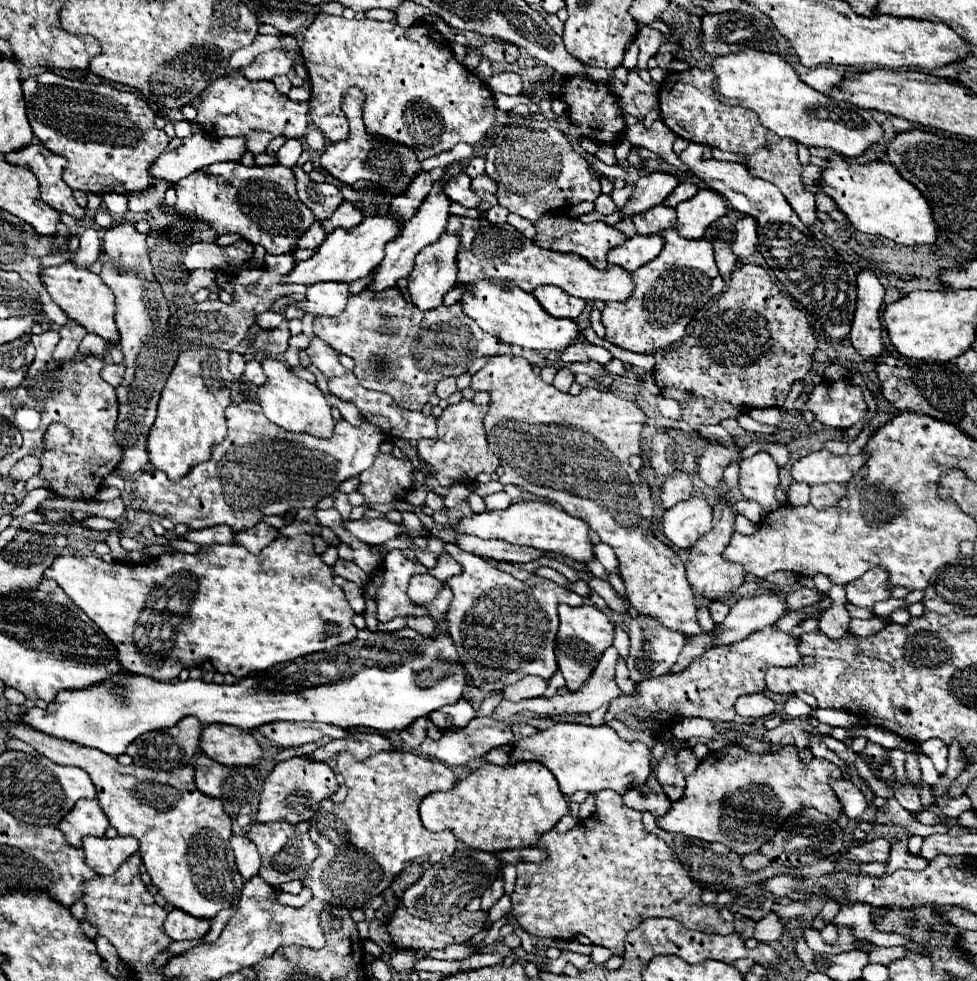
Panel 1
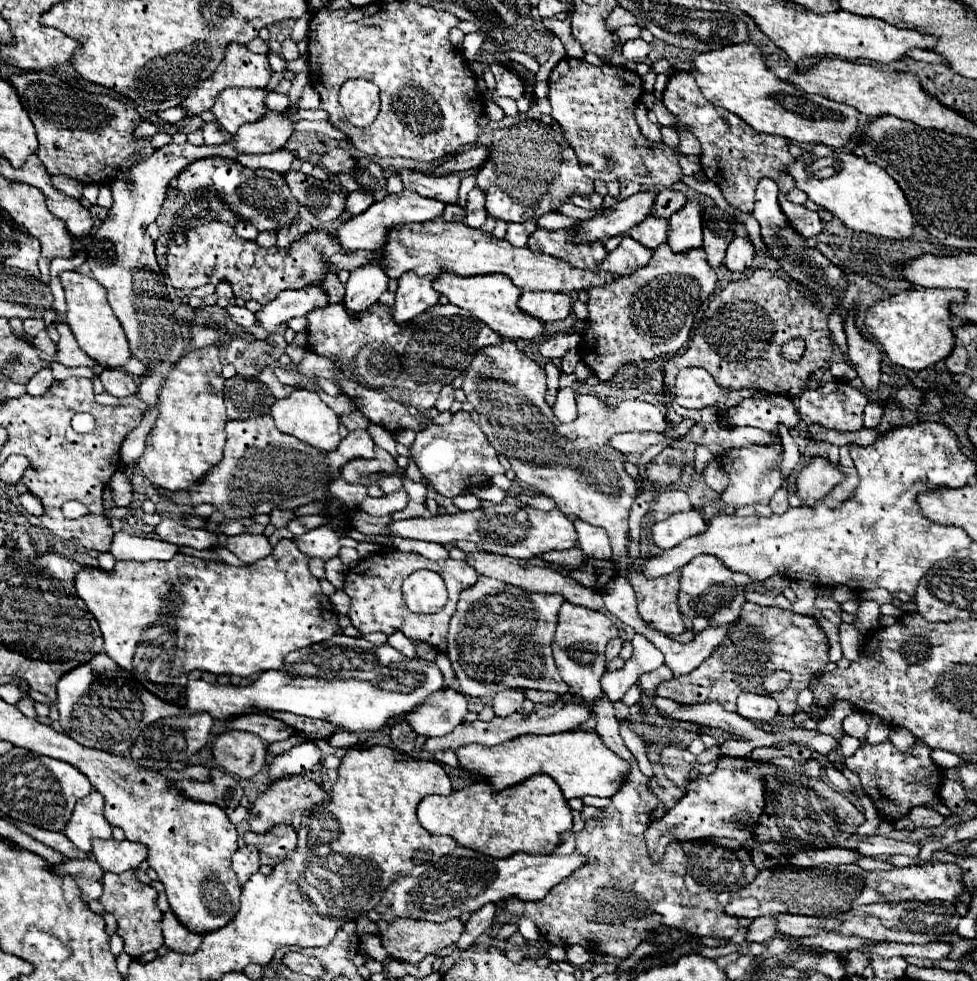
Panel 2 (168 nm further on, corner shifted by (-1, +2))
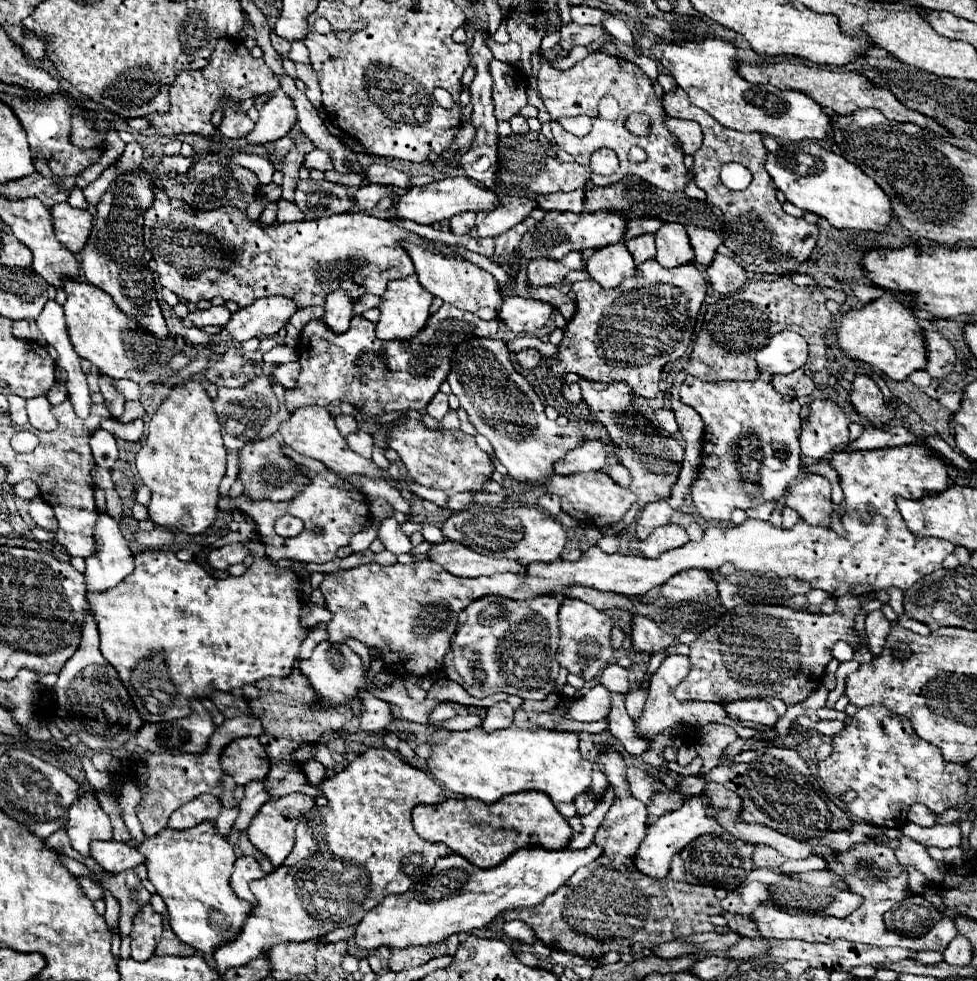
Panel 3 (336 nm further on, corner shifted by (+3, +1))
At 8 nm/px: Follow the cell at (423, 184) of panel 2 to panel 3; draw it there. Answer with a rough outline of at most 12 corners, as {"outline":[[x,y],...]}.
{"outline":[[369,165],[369,183],[407,187],[409,177],[387,165]]}

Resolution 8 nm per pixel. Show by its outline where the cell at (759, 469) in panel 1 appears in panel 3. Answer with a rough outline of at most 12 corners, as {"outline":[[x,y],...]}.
{"outline":[[799,333],[757,351],[755,381],[681,385],[703,423],[691,489],[705,521],[785,495],[801,405],[771,385]]}

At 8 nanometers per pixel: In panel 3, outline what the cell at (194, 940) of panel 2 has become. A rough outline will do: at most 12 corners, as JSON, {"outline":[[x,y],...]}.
{"outline":[[165,917],[163,935],[155,955],[195,955],[195,949],[183,943]]}

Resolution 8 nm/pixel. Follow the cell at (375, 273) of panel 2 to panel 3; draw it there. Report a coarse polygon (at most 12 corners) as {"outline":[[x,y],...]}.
{"outline":[[347,291],[325,299],[321,321],[337,333],[347,331],[355,299]]}

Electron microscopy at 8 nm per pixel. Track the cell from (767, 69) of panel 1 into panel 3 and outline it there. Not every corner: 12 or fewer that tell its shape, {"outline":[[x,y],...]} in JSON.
{"outline":[[723,39],[653,43],[689,101],[723,127],[825,139],[799,91],[751,85]]}

